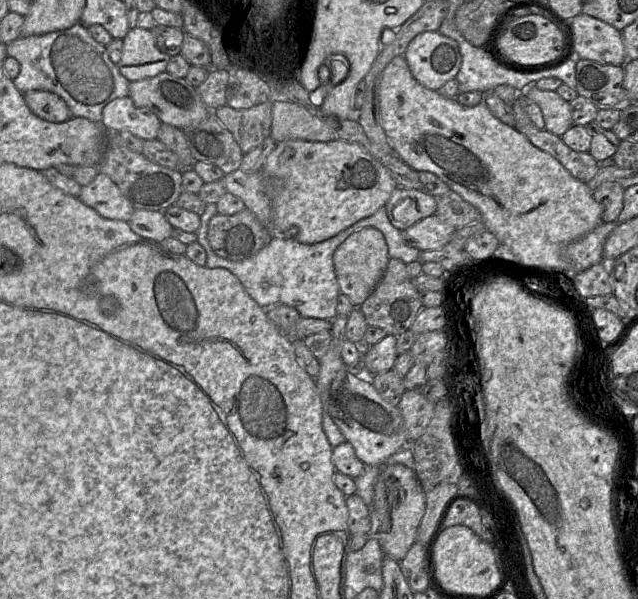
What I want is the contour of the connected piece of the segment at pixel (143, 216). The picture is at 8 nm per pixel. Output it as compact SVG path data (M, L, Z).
M135 210L128 224L136 234L156 243L171 237L173 229L162 211Z

